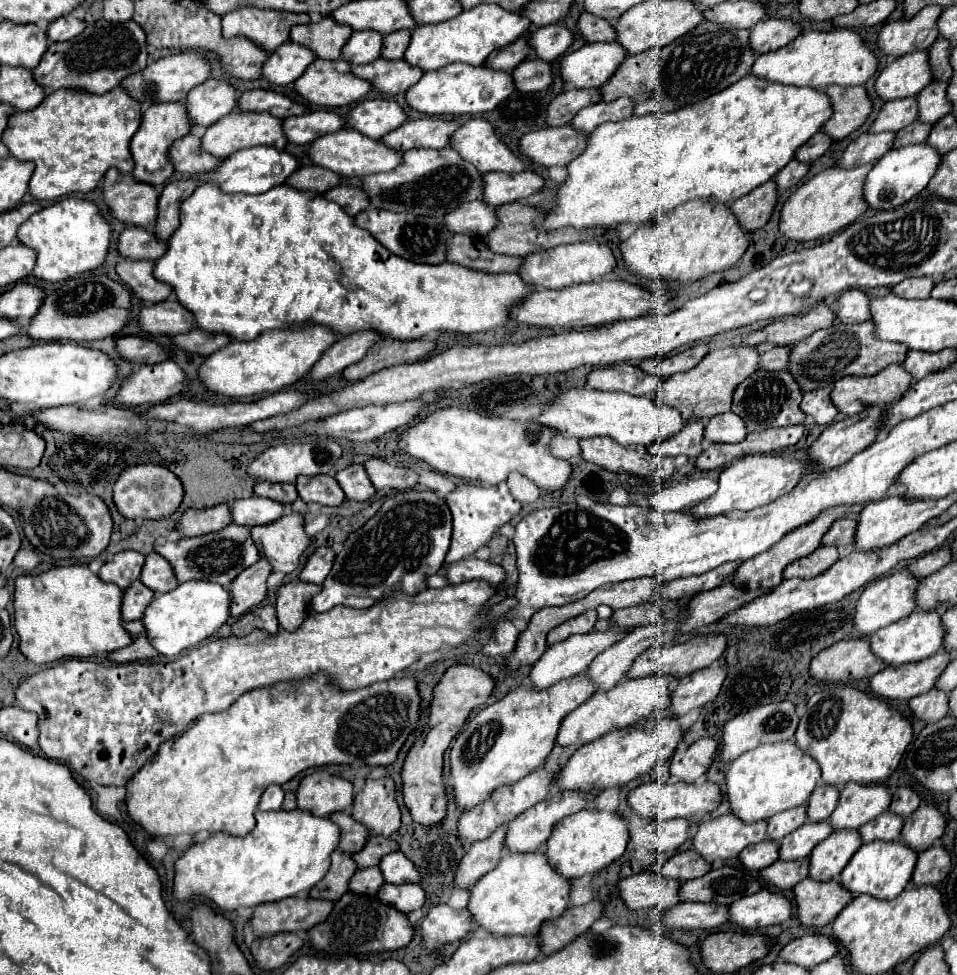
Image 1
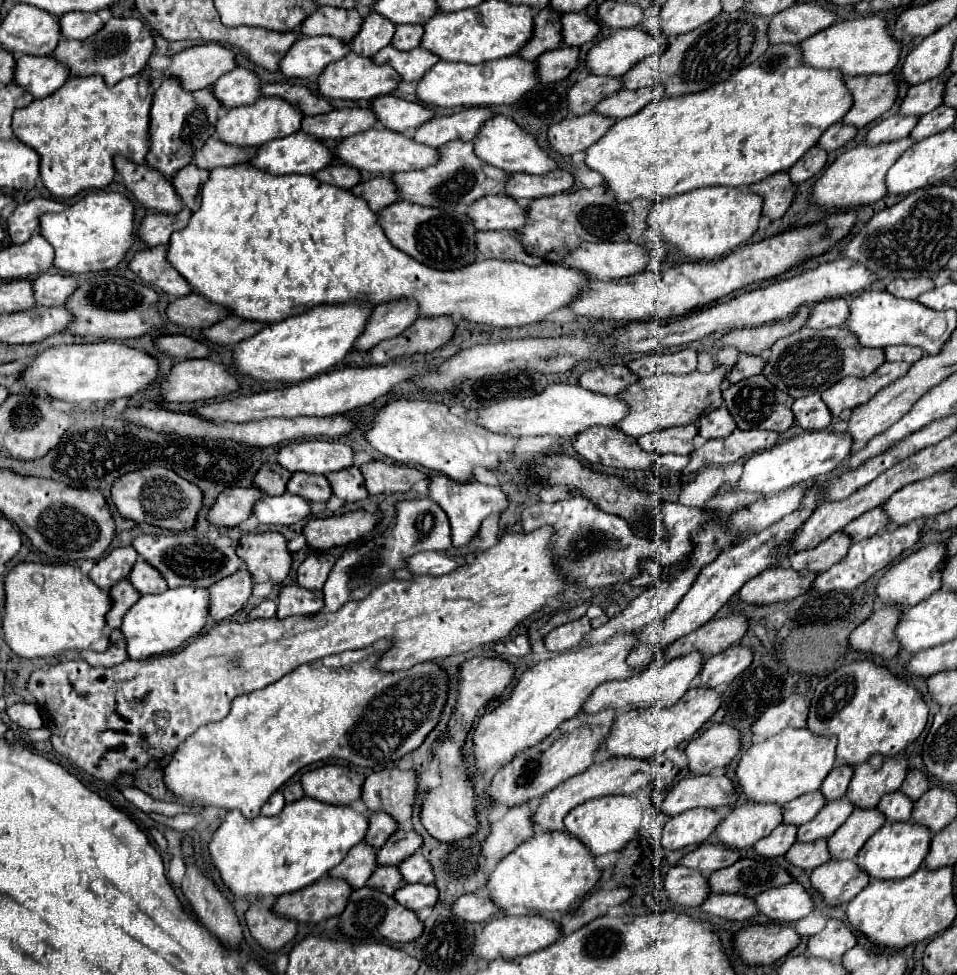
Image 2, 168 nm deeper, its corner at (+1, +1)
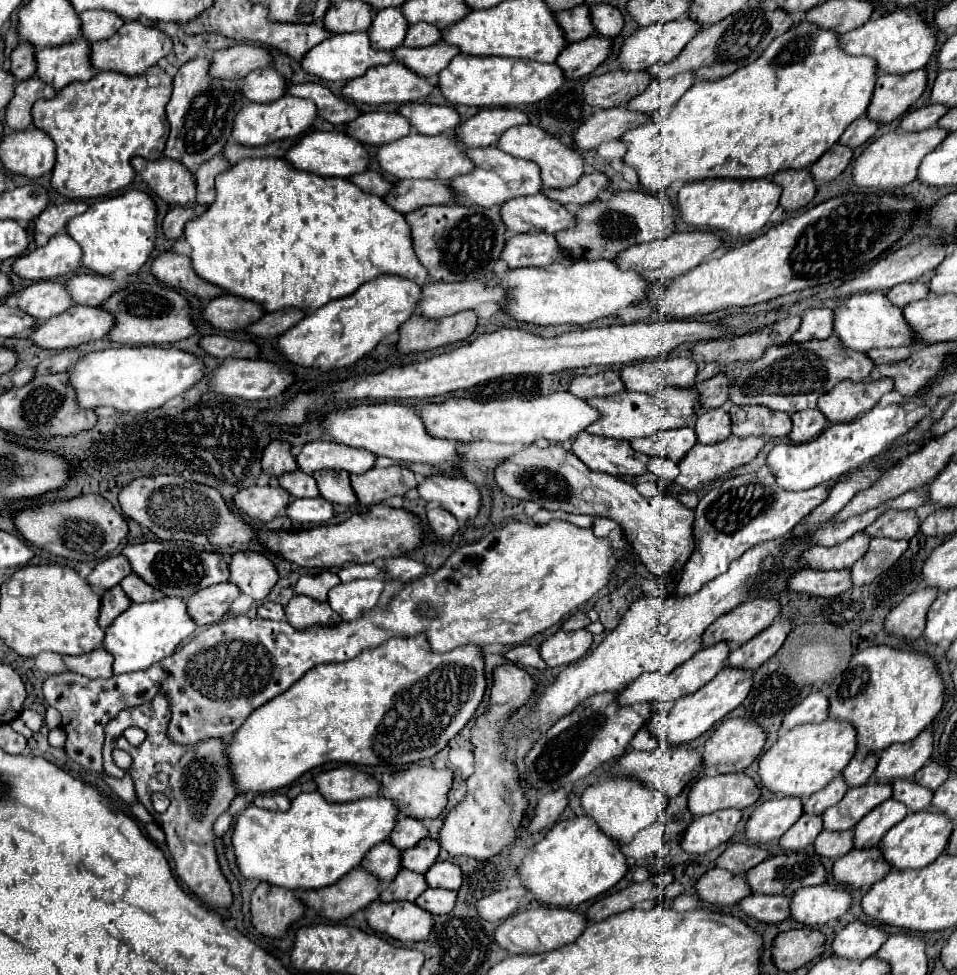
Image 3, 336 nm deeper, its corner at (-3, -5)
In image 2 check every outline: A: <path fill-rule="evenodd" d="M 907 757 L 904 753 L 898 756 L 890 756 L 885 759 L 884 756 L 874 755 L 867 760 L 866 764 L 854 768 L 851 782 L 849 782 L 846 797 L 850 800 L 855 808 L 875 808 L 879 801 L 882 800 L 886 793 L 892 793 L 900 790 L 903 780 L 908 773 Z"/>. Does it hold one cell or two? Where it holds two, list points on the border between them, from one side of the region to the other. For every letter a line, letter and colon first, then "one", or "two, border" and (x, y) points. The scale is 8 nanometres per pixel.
A: one

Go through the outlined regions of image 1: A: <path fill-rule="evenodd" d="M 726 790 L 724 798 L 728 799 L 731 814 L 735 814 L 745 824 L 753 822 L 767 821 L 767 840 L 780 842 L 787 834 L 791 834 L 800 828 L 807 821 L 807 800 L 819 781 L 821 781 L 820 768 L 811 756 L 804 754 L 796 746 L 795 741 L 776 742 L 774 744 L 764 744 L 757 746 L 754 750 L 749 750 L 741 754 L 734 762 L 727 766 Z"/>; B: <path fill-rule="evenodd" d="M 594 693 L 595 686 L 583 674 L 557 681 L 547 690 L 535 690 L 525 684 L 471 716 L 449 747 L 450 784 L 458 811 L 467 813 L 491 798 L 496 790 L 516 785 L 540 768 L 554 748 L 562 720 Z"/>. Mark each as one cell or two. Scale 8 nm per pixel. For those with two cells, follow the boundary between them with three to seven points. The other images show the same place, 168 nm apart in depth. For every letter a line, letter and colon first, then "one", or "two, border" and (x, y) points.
A: two, border (806, 803), (774, 813), (766, 820)
B: one

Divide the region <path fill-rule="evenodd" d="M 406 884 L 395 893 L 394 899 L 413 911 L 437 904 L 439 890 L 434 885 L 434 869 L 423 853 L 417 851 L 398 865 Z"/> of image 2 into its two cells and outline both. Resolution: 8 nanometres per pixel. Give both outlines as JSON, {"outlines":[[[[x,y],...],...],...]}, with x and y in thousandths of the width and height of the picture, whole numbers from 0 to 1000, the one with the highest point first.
{"outlines":[[[[439,873],[420,883],[416,889],[424,907],[454,907],[456,902],[450,885]]],[[[422,907],[420,911],[417,911],[413,916],[412,922],[432,934],[438,934],[438,932],[450,931],[457,927],[459,920],[459,913],[454,907]]]]}

